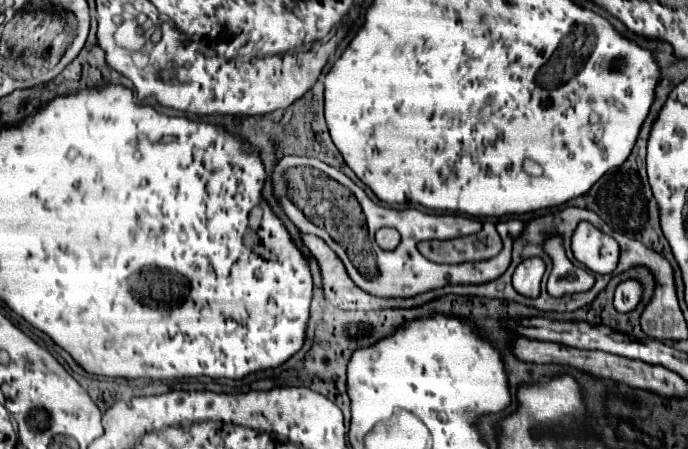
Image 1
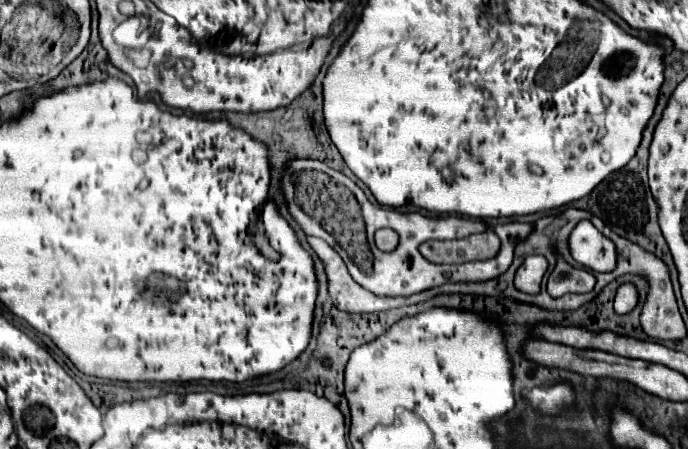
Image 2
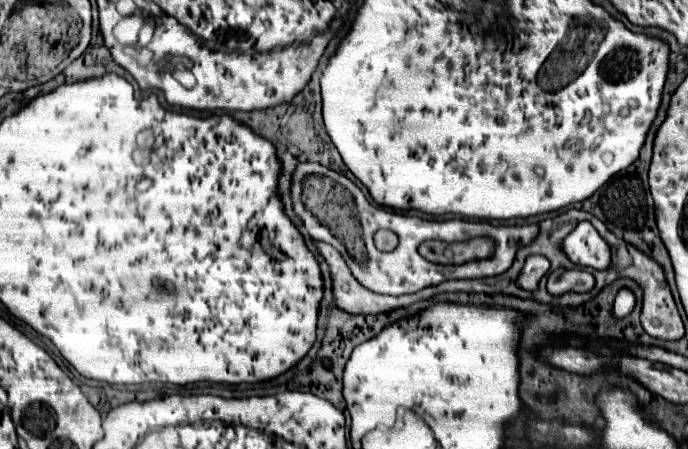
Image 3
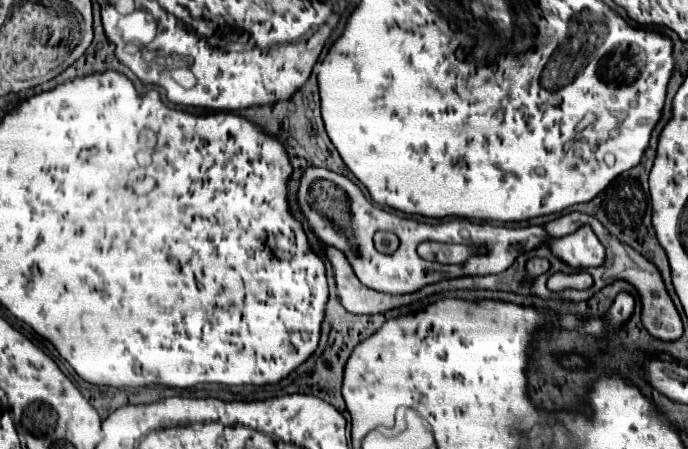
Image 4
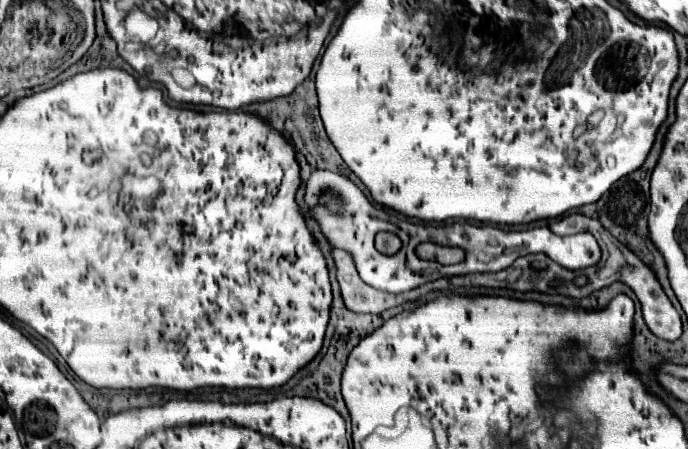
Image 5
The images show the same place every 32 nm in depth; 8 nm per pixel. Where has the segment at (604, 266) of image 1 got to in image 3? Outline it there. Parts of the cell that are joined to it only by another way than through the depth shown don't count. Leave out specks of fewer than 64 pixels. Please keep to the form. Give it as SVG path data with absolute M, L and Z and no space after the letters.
M580 222L564 240L568 258L584 268L590 268L590 222Z

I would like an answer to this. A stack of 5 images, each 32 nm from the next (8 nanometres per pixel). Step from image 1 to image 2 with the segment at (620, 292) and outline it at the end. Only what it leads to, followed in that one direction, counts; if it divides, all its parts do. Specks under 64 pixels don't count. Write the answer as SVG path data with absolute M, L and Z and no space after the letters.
M622 284L614 298L614 310L618 314L630 312L638 304L638 290L634 284Z

